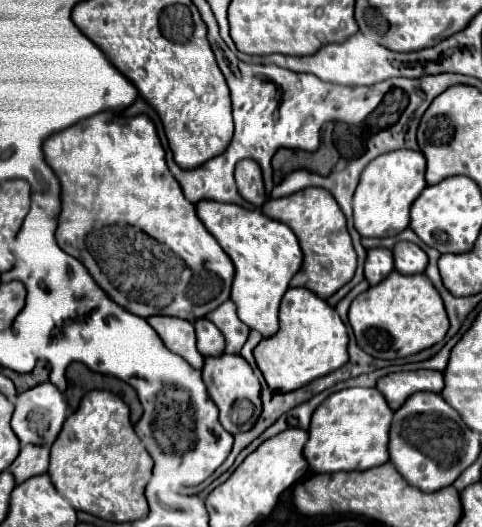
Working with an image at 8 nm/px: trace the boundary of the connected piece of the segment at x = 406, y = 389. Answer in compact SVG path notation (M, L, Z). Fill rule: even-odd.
M411 370L411 372L393 372L377 380L375 388L383 394L391 410L397 410L407 396L413 392L429 390L441 392L443 374L437 370Z

